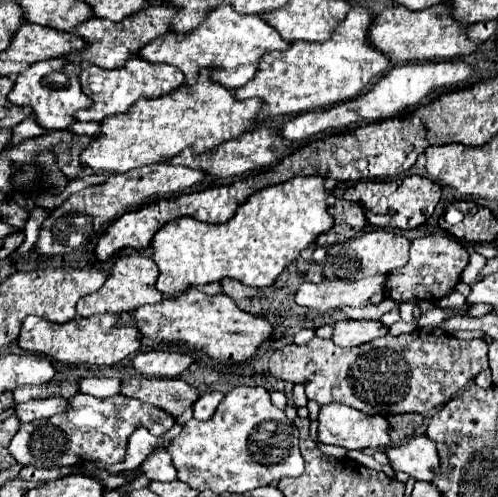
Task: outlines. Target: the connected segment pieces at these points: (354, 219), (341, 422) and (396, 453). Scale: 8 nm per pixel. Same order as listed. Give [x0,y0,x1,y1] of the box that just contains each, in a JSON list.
[[315,200,367,246],[317,402,391,450],[383,434,439,480]]

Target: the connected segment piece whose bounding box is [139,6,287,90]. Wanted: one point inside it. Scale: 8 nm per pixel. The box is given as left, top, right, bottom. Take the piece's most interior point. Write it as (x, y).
(229, 44)

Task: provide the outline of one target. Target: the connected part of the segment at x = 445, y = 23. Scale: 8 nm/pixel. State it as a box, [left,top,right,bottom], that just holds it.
[367,4,477,64]

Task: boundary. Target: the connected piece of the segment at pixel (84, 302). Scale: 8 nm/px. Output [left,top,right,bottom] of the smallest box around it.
[77,252,163,316]

